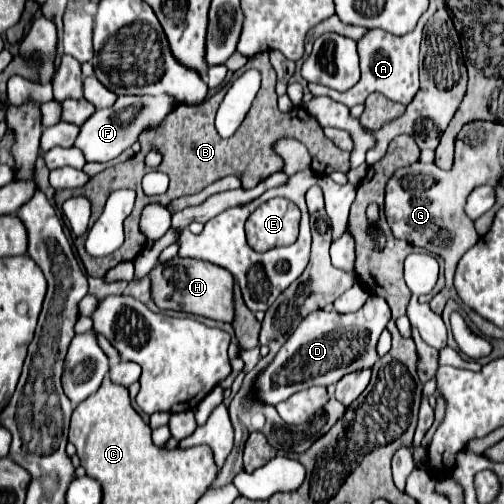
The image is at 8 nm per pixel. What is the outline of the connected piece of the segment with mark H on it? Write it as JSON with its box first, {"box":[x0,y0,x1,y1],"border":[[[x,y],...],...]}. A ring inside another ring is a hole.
{"box":[150,257,236,323],"border":[[[174,257],[166,263],[156,265],[150,271],[150,275],[152,275],[152,299],[162,311],[184,311],[190,315],[202,315],[208,319],[232,323],[236,279],[230,271],[206,261]]]}

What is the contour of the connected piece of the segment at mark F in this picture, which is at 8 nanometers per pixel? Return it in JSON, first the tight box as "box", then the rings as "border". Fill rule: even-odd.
{"box":[74,95,178,161],"border":[[[172,95],[118,97],[112,107],[98,109],[80,127],[80,135],[78,135],[76,143],[74,143],[74,147],[78,147],[88,161],[110,161],[110,159],[118,157],[124,149],[132,147],[138,141],[138,137],[140,137],[142,131],[146,131],[150,127],[158,127],[158,123],[162,123],[162,119],[166,119],[166,115],[176,105],[178,105],[178,101]]]}

